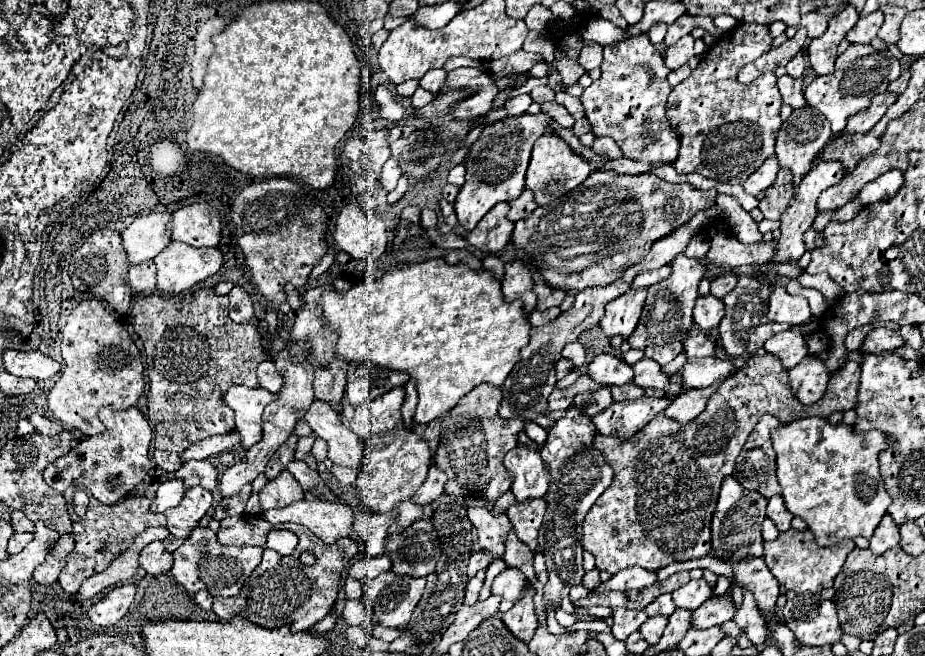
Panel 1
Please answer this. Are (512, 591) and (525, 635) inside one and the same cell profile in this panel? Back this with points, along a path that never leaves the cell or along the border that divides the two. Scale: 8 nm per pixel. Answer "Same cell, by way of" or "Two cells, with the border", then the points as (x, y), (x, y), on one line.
Two cells, with the border (500, 613), (505, 613), (511, 610), (511, 608), (513, 608), (513, 606), (525, 595), (525, 592), (530, 587), (532, 587)

